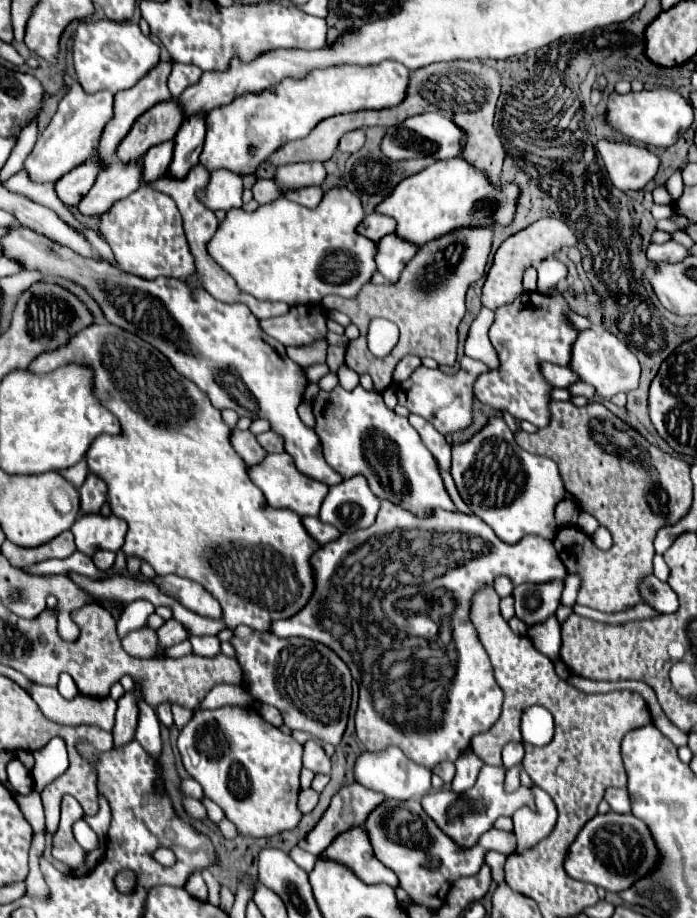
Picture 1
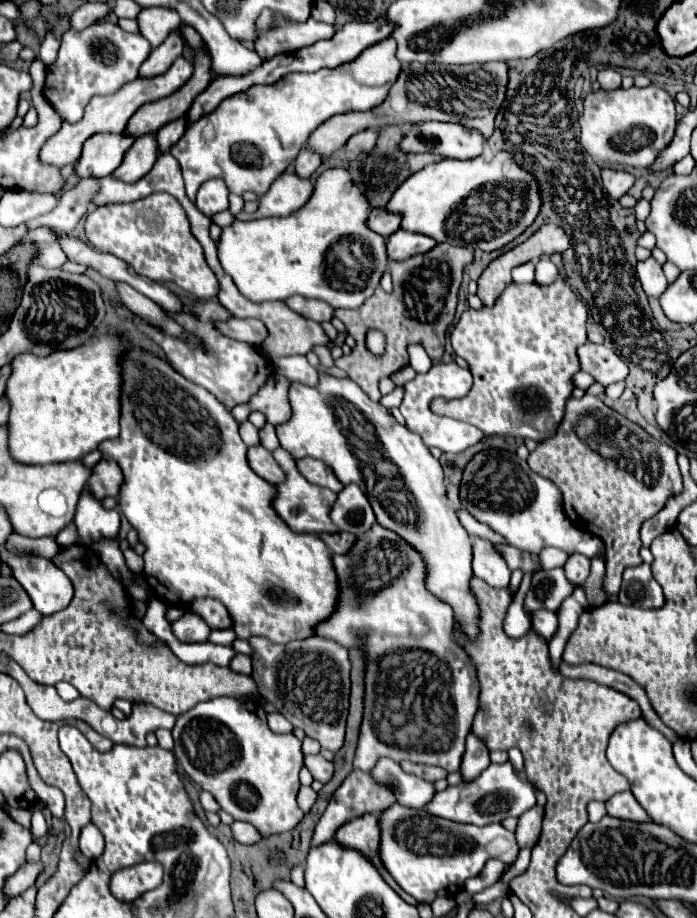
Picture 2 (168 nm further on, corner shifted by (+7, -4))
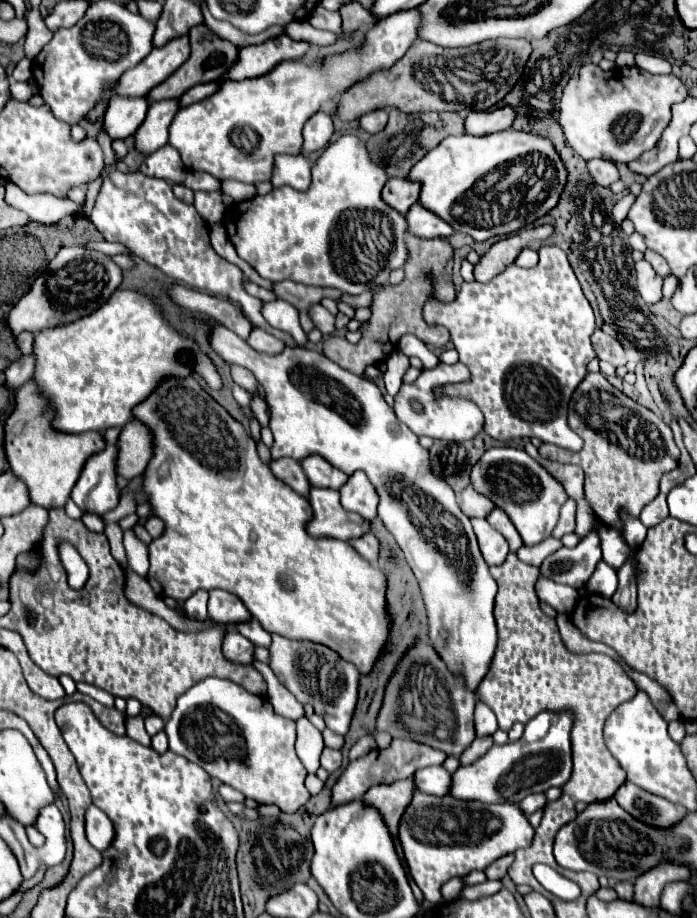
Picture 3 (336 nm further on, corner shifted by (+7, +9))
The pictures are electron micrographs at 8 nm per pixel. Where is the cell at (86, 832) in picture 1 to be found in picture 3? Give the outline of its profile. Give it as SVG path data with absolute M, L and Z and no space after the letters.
M90 806L86 812L86 838L96 850L106 850L112 842L114 826L110 818L96 806Z

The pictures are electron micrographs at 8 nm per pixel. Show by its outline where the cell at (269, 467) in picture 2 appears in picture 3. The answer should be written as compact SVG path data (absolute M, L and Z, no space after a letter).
M290 458L270 460L268 468L274 472L274 476L278 476L280 480L284 480L292 490L296 490L302 496L308 496L310 482L304 476L304 470L300 468L300 464L296 460L290 460Z

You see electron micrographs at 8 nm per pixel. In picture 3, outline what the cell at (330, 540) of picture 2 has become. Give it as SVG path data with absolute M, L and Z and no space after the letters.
M366 532L362 534L360 538L354 538L354 540L348 540L350 546L368 562L374 562L378 558L378 540L372 532Z

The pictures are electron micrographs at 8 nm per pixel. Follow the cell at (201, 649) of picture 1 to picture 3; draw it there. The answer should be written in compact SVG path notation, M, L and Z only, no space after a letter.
M228 630L222 640L222 652L228 660L240 662L240 664L250 664L252 662L252 642L238 634L236 630Z

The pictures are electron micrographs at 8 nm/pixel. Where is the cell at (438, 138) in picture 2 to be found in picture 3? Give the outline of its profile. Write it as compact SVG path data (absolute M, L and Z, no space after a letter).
M498 108L490 112L470 112L464 118L464 132L470 136L486 136L508 130L516 118L512 108Z

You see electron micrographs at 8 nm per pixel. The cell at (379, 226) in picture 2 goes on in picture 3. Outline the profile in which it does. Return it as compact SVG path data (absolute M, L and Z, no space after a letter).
M406 178L404 180L388 180L382 190L382 200L396 212L404 214L418 200L418 192L420 192L418 186L420 184L410 184Z

